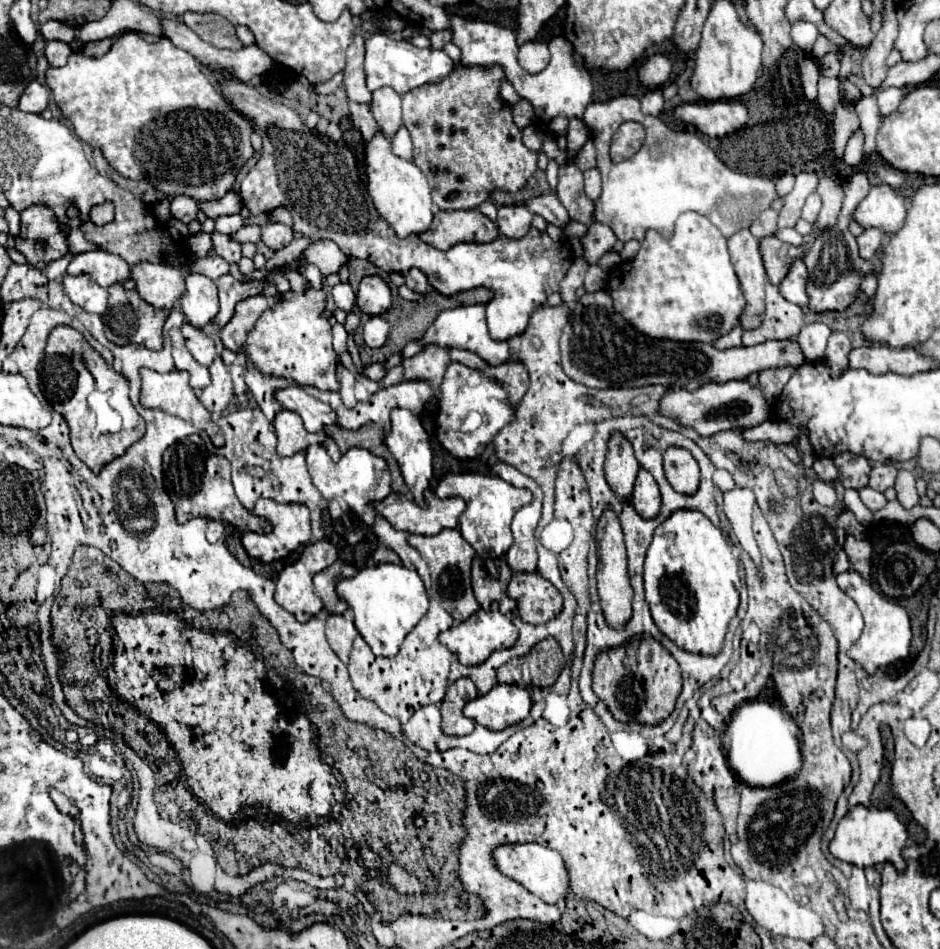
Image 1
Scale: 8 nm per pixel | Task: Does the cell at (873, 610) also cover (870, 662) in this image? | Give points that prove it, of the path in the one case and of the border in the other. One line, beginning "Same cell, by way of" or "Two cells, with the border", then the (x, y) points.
Same cell, by way of (875, 636)

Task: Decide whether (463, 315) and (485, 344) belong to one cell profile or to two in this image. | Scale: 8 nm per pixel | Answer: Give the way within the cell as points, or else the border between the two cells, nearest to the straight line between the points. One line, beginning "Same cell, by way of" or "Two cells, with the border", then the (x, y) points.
Same cell, by way of (470, 327)

